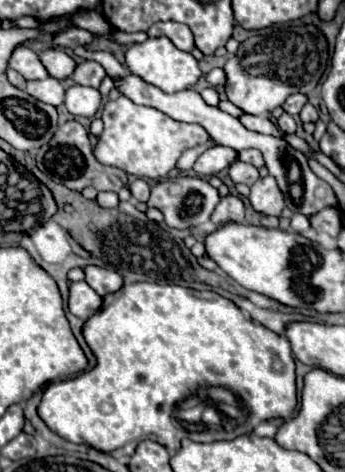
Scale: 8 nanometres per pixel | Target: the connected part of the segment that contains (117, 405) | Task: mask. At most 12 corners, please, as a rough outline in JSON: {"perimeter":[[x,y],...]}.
{"perimeter":[[123,284],[97,362],[49,382],[61,438],[133,454],[187,436],[201,386],[251,424],[297,404],[289,340],[227,298]]}

